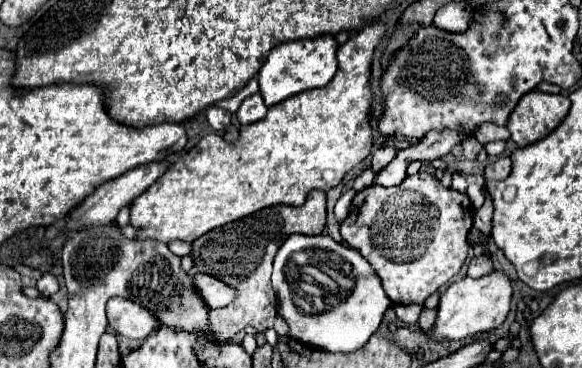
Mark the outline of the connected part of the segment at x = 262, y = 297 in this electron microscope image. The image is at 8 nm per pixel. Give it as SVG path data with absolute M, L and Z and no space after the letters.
M313 190L309 192L303 206L283 206L283 204L269 206L251 216L235 220L227 226L211 230L209 234L193 242L191 256L195 258L195 268L199 272L221 278L225 284L235 286L239 292L229 306L209 312L213 334L217 334L223 340L231 340L237 332L241 332L247 326L253 326L255 332L273 328L277 316L277 296L275 290L271 288L273 258L281 248L281 244L287 240L287 236L295 232L321 234L323 228L325 228L325 192Z

